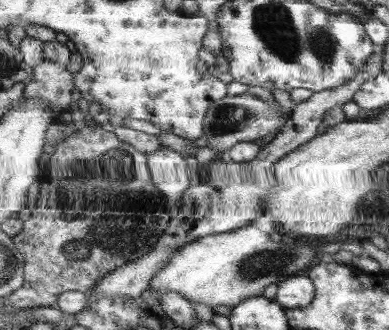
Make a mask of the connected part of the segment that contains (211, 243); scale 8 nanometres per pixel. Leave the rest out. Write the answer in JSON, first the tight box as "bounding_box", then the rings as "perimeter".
{"bounding_box":[149,223,316,310],"perimeter":[[[252,223],[242,229],[206,235],[174,251],[169,258],[169,263],[166,263],[165,267],[158,270],[152,277],[149,282],[149,291],[153,292],[158,300],[161,298],[161,292],[167,290],[182,294],[191,302],[200,302],[200,304],[205,304],[214,310],[216,310],[217,305],[233,309],[247,298],[262,296],[270,284],[278,285],[292,276],[308,275],[312,264],[316,264],[316,250],[314,248],[310,248],[310,246],[278,246],[271,233],[262,232]]]}

